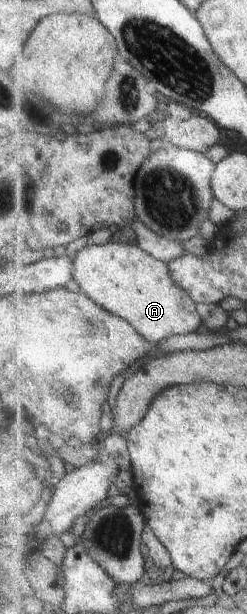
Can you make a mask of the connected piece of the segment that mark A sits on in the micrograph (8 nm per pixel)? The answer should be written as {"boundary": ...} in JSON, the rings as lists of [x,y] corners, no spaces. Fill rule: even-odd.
{"boundary":[[[110,241],[104,244],[87,245],[79,250],[74,259],[74,281],[81,292],[87,294],[94,302],[134,325],[134,328],[147,341],[159,345],[174,335],[190,334],[205,323],[197,313],[197,302],[191,294],[174,280],[168,264],[155,259],[141,247],[127,243]]]}

